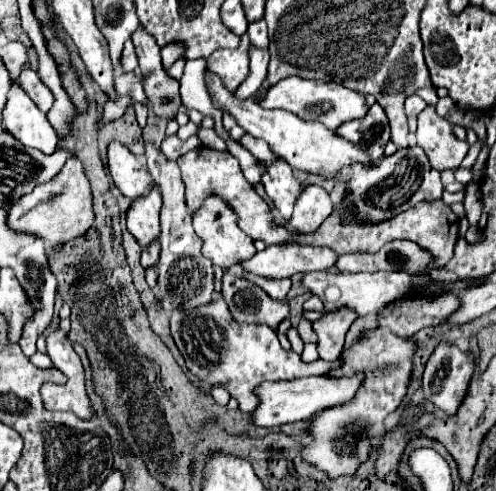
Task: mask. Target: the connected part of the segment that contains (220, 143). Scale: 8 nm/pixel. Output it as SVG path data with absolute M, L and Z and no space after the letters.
M200 128L200 130L198 130L198 136L200 136L200 140L204 142L204 146L214 148L214 150L226 150L224 140L222 140L214 130L210 130L210 128Z

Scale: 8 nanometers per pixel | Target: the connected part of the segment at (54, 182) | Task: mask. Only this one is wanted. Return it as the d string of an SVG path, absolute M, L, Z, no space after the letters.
M72 156L64 164L60 176L52 178L48 184L36 186L34 192L14 202L8 214L8 224L18 232L30 232L40 236L46 242L48 250L58 242L74 240L80 234L86 234L94 224L94 210L92 210L92 188L84 174L82 162L76 156Z

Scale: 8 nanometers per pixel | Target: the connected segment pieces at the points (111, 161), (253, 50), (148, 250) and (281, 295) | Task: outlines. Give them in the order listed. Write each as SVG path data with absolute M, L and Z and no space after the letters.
M112 142L108 148L108 168L116 188L130 200L146 196L156 188L156 182L150 178L142 160L120 142Z
M250 46L250 74L248 78L234 90L238 98L252 98L256 90L262 86L268 74L268 50L258 50L256 46Z
M152 242L150 246L146 246L142 250L142 266L144 268L154 268L158 264L158 258L160 258L160 244L158 242Z
M246 274L246 278L254 284L258 284L268 296L276 298L276 300L284 300L288 290L290 290L290 278L284 280L270 280L270 278L262 278L262 276L254 276L254 274Z

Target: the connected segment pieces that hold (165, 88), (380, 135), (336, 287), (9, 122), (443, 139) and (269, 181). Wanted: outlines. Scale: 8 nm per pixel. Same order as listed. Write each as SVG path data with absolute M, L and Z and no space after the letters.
M140 28L132 34L132 42L136 46L140 70L144 76L144 90L148 96L148 102L156 116L160 118L174 118L176 112L182 106L180 94L178 94L178 80L170 78L160 62L160 46L154 42L154 36Z
M374 104L364 118L350 120L344 126L340 126L336 132L342 138L366 148L372 160L380 160L384 156L384 146L390 140L388 118L380 104Z
M310 272L302 276L302 284L306 290L312 294L320 296L324 302L326 310L338 310L342 306L348 306L358 312L358 316L364 314L378 314L380 308L384 308L390 302L396 302L404 298L404 290L410 290L418 286L422 280L428 280L428 276L418 276L412 278L404 272L358 272L358 274L348 274L348 272Z
M12 86L8 92L8 104L4 108L4 124L8 132L24 146L38 148L44 154L54 154L58 136L50 126L48 118L34 106L30 96L20 88Z
M426 106L418 114L418 130L416 130L418 146L426 152L430 166L434 170L456 170L466 152L468 142L462 142L454 136L452 124L446 118L440 118L436 114L434 106Z
M278 160L274 166L266 168L262 176L262 184L268 198L274 202L282 218L288 222L288 218L294 212L294 202L302 192L302 184L294 178L292 168L284 160Z

